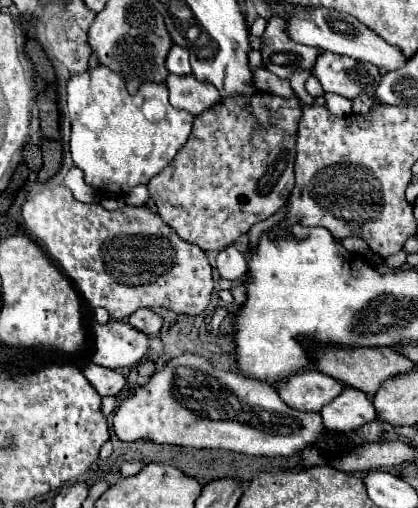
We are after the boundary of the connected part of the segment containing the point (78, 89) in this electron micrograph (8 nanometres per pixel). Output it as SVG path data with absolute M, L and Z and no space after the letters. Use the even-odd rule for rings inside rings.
M102 65L70 77L68 111L72 119L70 153L74 165L84 171L86 185L114 195L126 195L136 185L148 185L184 147L194 119L168 103L166 85L144 83L136 95L130 95L124 79ZM144 103L154 103L154 107L144 111Z

